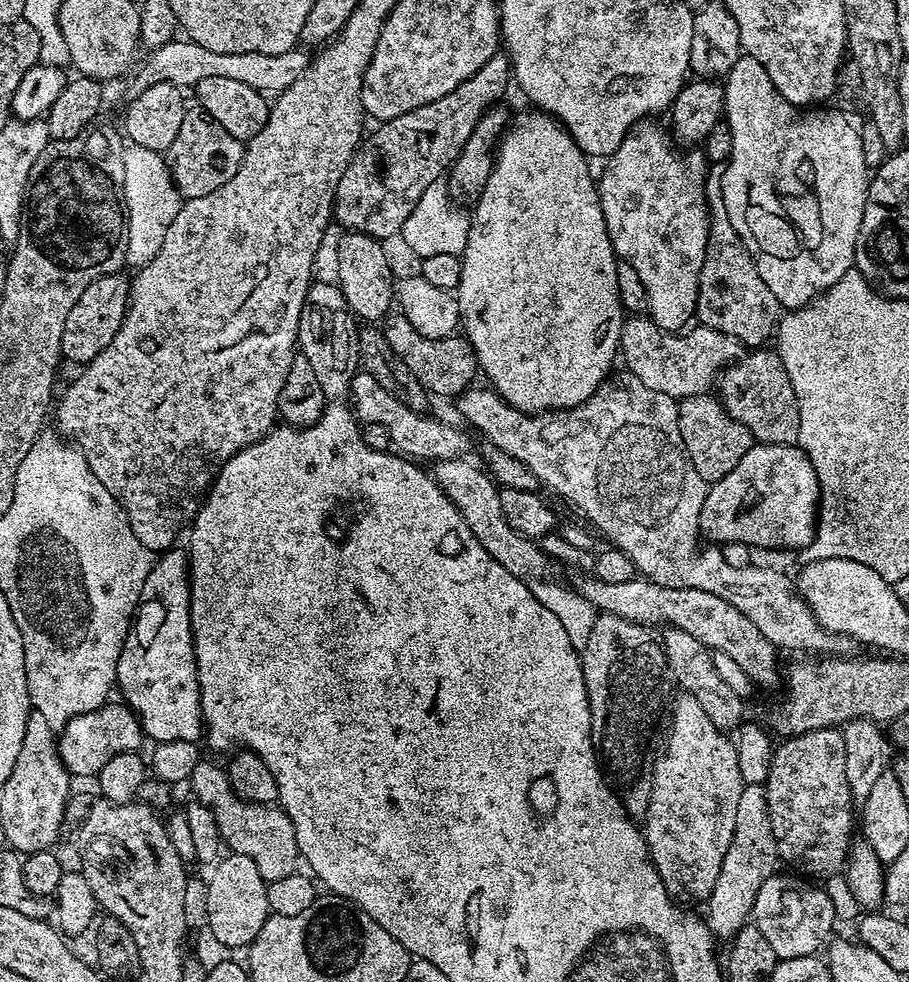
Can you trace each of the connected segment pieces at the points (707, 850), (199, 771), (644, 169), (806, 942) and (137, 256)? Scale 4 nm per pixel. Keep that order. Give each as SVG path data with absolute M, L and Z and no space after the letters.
M687 694L677 695L676 705L672 708L672 729L668 732L668 741L664 744L664 753L657 755L655 757L654 763L652 765L652 789L650 790L650 806L645 810L642 817L642 831L644 833L644 840L648 843L648 852L652 855L652 865L658 870L658 874L662 878L662 882L666 890L671 896L673 896L677 901L688 902L684 900L700 900L700 902L707 901L708 896L714 890L714 882L718 882L718 870L722 870L722 858L726 858L726 850L730 850L730 842L734 838L734 818L738 818L738 798L742 798L742 790L744 789L744 782L742 780L742 775L739 773L738 768L738 752L737 745L733 743L729 737L718 730L718 726L714 726L714 722L710 722L709 715L706 714L706 710L702 710L702 706L698 706L696 699Z
M208 758L201 759L194 766L190 777L192 796L205 804L213 812L217 820L221 841L228 844L233 853L246 855L258 866L258 873L264 881L271 882L278 878L286 878L298 870L302 857L298 850L298 842L294 834L294 826L284 809L270 804L248 804L239 800L228 781L228 773L223 767L211 764Z
M641 122L630 129L618 150L607 157L605 164L608 165L598 176L600 205L617 257L634 266L638 278L642 278L648 299L647 315L662 331L679 333L693 323L696 315L698 286L708 241L708 203L704 197L704 183L710 165L703 151L677 150L669 133L652 123L656 122Z
M777 874L766 878L752 907L751 919L758 930L762 930L766 942L770 942L777 961L817 955L829 943L832 927L838 924L834 905L823 887L799 875L789 875Z
M132 144L123 149L124 182L122 185L122 203L126 209L126 231L128 234L127 263L139 266L150 262L158 254L160 240L166 238L174 214L178 214L182 197L176 189L176 183L168 172L165 157L154 150Z

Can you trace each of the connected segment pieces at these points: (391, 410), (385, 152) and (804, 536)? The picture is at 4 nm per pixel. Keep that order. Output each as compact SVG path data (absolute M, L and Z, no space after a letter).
M362 370L357 371L352 377L350 407L361 425L377 423L383 426L389 434L391 447L413 461L459 460L469 455L469 433L463 427L455 428L444 420L435 420L432 414L415 412L408 406L402 406L402 402L398 402L398 398L394 398L392 392L382 390L382 386L378 386L378 382L374 382L374 378L370 378L370 374Z
M497 50L482 70L450 90L450 94L442 94L442 98L426 102L426 106L406 110L398 118L377 123L376 129L363 137L346 166L346 174L338 182L332 203L335 223L340 223L341 229L361 232L381 242L388 242L391 236L399 237L410 210L414 210L430 185L451 169L480 119L489 108L501 103L508 83L511 85L513 80L507 51Z
M753 443L742 462L708 489L708 497L700 511L700 531L717 545L746 543L757 548L797 548L803 550L816 537L816 522L820 511L820 483L810 458L795 444Z

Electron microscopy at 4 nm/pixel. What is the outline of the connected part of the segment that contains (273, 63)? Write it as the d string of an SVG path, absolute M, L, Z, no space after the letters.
M173 38L153 49L140 68L138 66L133 72L125 73L116 83L109 85L105 91L105 99L109 103L120 101L121 105L126 106L149 86L168 84L186 90L194 88L203 78L237 79L265 94L279 94L289 88L308 65L309 53L302 50L306 51L295 48L283 54L219 54L206 46L199 46L193 40Z

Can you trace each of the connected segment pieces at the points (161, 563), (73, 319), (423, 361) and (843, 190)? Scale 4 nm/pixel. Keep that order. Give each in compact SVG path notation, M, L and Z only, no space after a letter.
M176 551L159 553L146 582L139 584L140 597L116 667L115 687L124 695L123 703L140 719L145 737L157 745L179 740L196 744L205 731L192 641L190 569L187 555Z
M115 272L109 276L98 278L82 290L78 302L74 302L74 307L70 309L70 314L66 314L66 326L62 326L62 344L60 355L65 361L68 360L75 366L83 366L90 363L118 334L118 330L124 321L124 314L128 309L128 289L130 287L129 277L120 272Z
M389 314L382 321L382 331L386 342L410 366L410 370L418 378L418 382L433 397L452 396L459 397L461 392L473 387L475 376L478 376L476 355L470 342L463 335L453 334L446 338L425 338L418 334L410 322L399 314Z
M742 54L738 62L734 62L727 76L723 77L722 83L724 86L723 119L728 125L732 138L732 149L720 174L720 189L726 214L730 218L730 223L734 225L734 230L738 230L738 238L742 238L742 246L746 246L750 258L754 258L754 266L758 266L758 274L762 274L762 282L770 286L770 294L778 298L781 309L804 308L811 300L818 299L822 293L830 290L830 286L834 286L834 282L838 282L842 274L853 271L856 263L856 243L862 226L862 214L866 210L870 179L870 170L866 166L866 158L862 155L862 138L857 125L852 125L843 111L816 112L820 110L792 104L786 98L782 98L774 82L770 82L770 74L766 74L766 66L762 66L762 62L758 62L758 58L753 56Z

